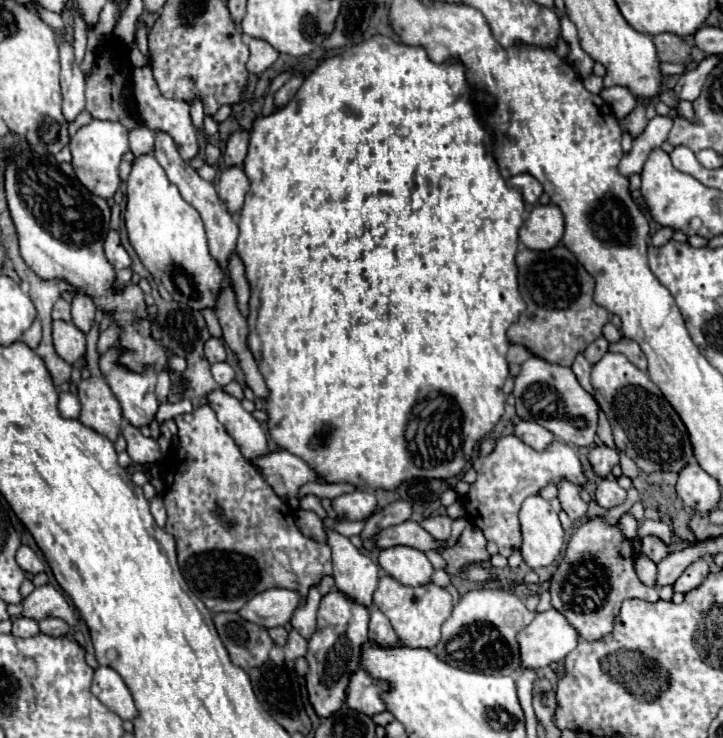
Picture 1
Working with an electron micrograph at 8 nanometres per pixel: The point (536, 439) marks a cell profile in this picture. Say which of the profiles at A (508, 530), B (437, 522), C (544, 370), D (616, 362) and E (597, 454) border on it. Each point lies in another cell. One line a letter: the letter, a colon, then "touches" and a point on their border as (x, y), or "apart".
A: touches (531, 446)
B: apart
C: touches (542, 426)
D: apart
E: apart

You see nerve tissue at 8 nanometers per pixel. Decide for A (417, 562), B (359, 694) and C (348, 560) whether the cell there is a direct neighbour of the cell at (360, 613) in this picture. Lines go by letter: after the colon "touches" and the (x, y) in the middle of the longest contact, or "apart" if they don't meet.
A: apart
B: touches (347, 685)
C: touches (352, 596)

